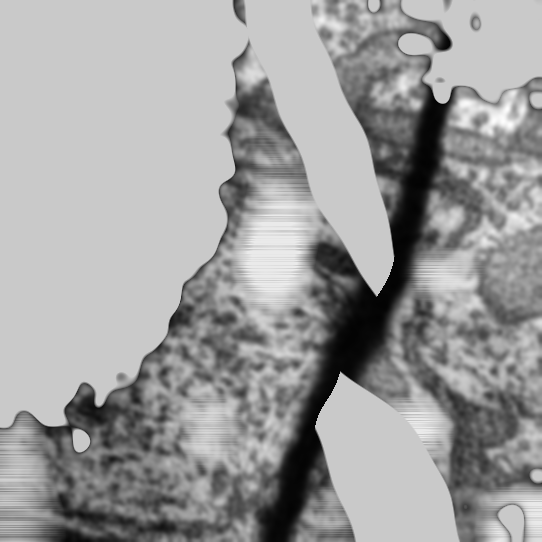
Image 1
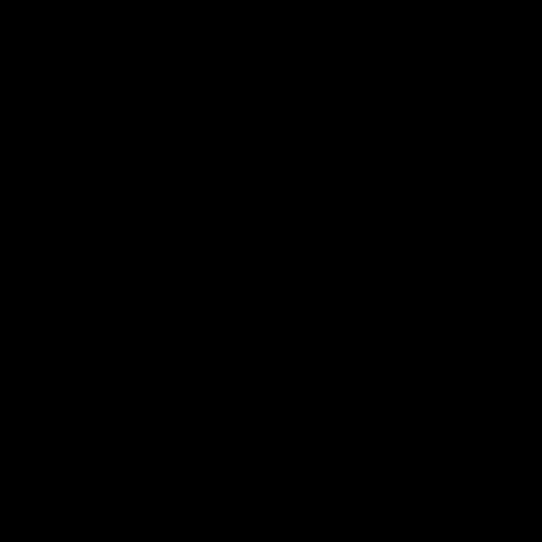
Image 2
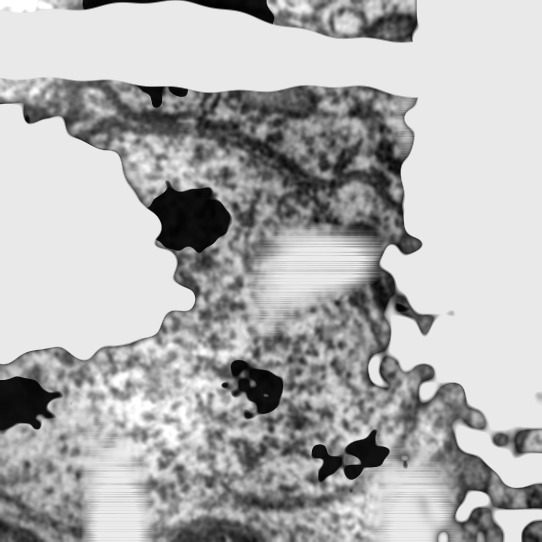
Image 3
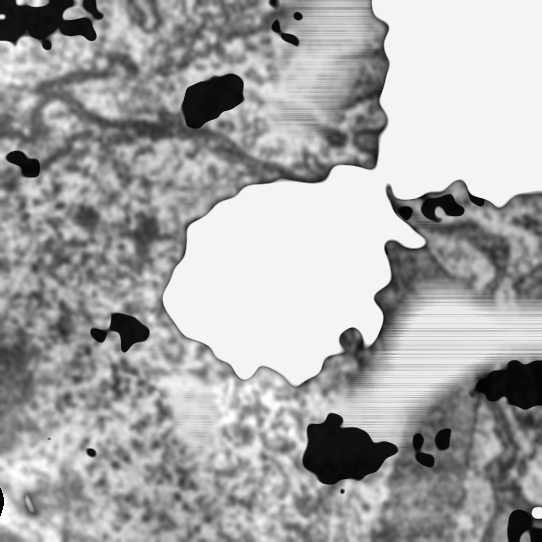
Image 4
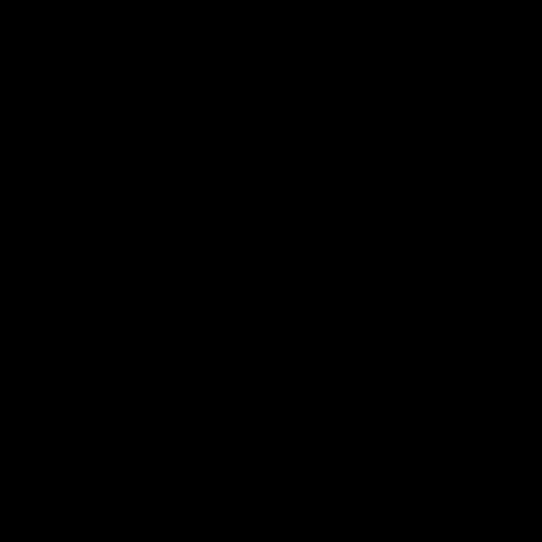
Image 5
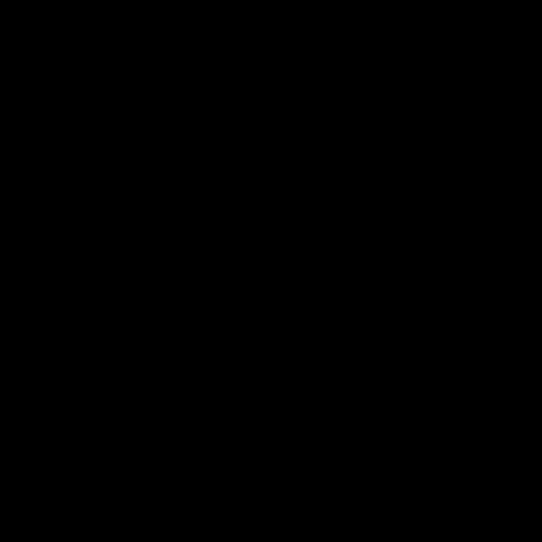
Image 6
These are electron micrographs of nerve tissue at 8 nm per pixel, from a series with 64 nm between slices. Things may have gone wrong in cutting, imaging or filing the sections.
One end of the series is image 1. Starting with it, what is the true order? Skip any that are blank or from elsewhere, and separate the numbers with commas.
1, 4, 3

